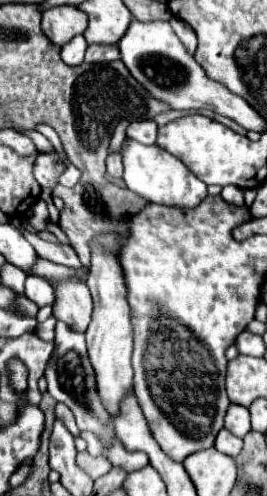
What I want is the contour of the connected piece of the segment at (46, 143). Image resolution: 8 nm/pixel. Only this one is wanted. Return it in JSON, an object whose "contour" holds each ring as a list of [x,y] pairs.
{"contour":[[[26,131],[20,133],[23,133],[24,135],[30,137],[33,140],[33,142],[37,145],[37,149],[39,151],[46,154],[52,154],[55,152],[51,142],[41,133],[37,131]]]}

